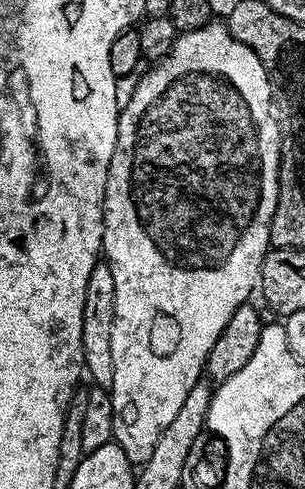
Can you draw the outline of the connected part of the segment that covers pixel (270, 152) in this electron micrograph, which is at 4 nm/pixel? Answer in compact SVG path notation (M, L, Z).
M210 20L195 31L178 33L171 52L160 62L150 65L145 75L136 79L137 87L129 99L124 99L117 115L117 139L115 152L107 172L105 185L105 224L101 232L104 261L111 268L115 280L115 324L111 328L111 357L115 359L115 376L111 393L113 396L113 441L127 452L127 460L134 464L143 464L151 460L159 436L175 420L187 392L202 381L209 353L225 328L235 308L246 305L249 298L258 289L261 281L261 265L271 249L271 220L279 196L279 168L281 167L281 123L275 109L275 87L267 68L255 56L247 44L231 36L224 21Z

